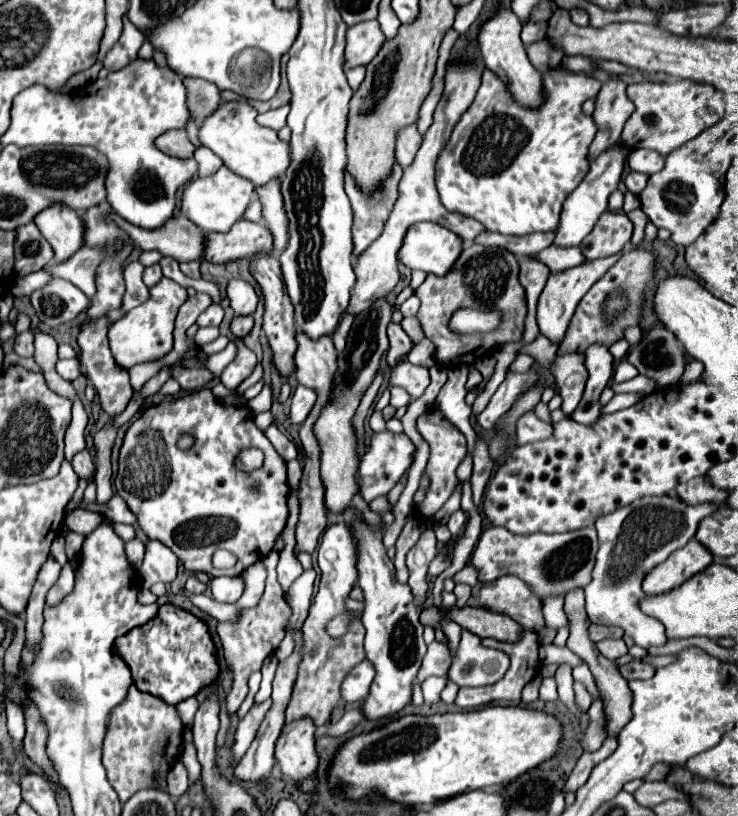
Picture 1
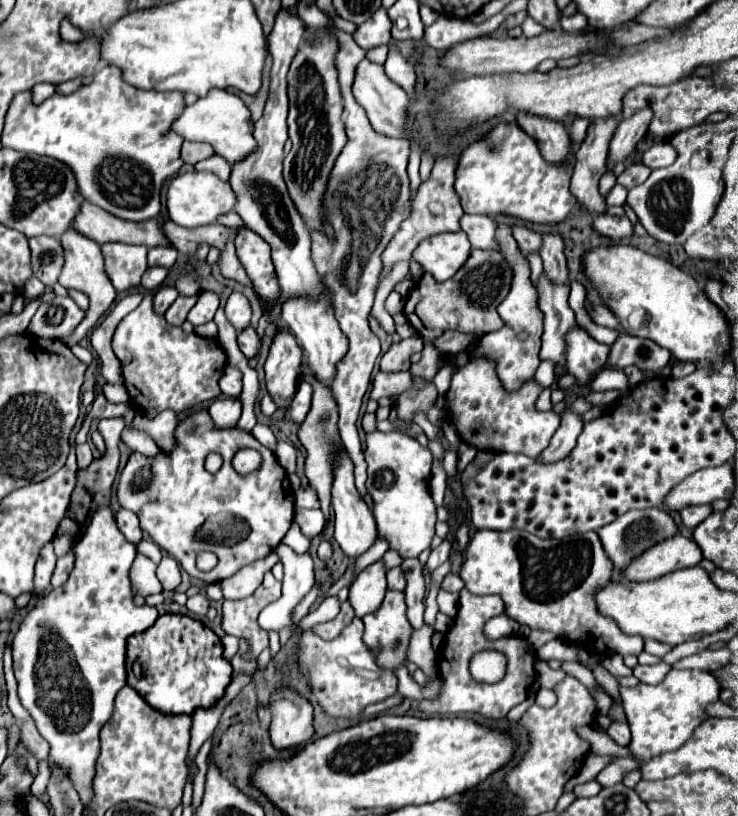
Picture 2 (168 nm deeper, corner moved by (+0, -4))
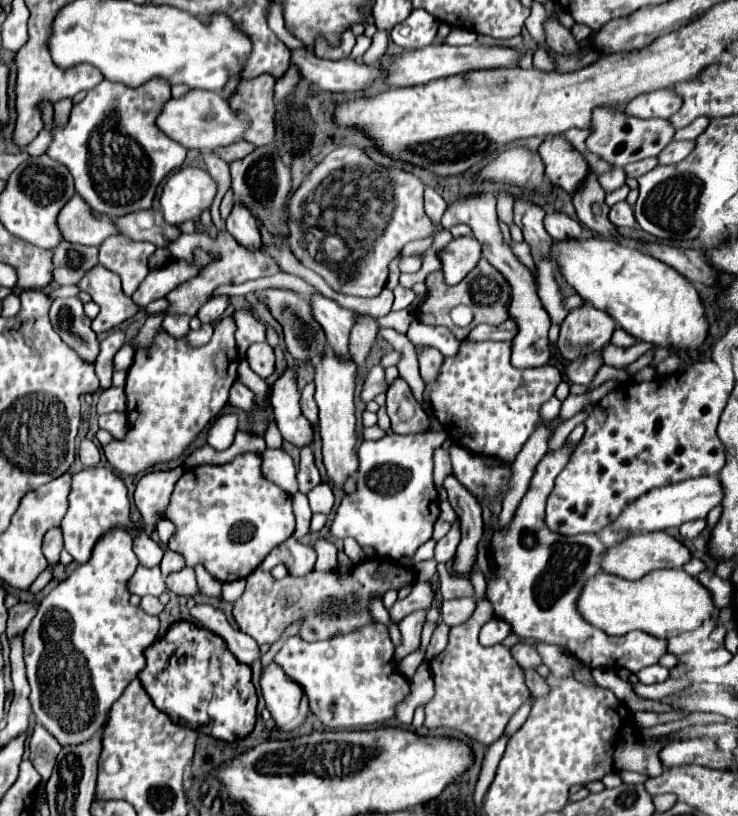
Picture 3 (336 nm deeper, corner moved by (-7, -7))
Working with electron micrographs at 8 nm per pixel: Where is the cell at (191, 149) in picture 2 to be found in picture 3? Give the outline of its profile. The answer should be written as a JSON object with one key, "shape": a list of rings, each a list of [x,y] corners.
{"shape":[[[237,139],[237,143],[231,143],[231,145],[227,145],[227,147],[215,149],[215,153],[217,153],[223,161],[227,161],[227,163],[237,161],[237,159],[243,159],[243,157],[249,155],[251,151],[255,151],[255,145],[249,143],[249,141],[245,141],[245,139]]]}

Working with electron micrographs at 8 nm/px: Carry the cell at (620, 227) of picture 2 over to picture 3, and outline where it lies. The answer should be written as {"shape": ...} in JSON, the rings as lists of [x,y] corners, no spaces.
{"shape":[[[619,201],[611,207],[611,213],[609,213],[609,219],[617,225],[617,227],[633,227],[637,221],[633,217],[633,209],[627,201]]]}

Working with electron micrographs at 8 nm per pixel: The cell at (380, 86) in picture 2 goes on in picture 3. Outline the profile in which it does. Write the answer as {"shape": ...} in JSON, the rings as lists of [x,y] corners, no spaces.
{"shape":[[[303,47],[291,49],[291,63],[311,85],[335,93],[359,91],[369,87],[369,83],[381,75],[377,67],[367,67],[365,63],[357,63],[353,59],[321,59]]]}

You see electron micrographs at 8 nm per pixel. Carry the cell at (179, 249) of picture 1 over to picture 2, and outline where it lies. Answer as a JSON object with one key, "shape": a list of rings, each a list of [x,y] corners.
{"shape":[[[84,202],[78,216],[72,222],[72,228],[82,232],[84,236],[90,236],[98,244],[124,242],[156,248],[156,246],[170,246],[170,242],[166,242],[164,236],[166,232],[162,232],[162,224],[164,224],[162,218],[146,222],[126,222],[98,208],[96,204]]]}

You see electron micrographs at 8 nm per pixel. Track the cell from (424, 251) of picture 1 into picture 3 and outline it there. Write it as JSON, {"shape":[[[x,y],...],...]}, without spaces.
{"shape":[[[457,237],[443,251],[443,273],[449,285],[457,285],[473,267],[477,267],[481,259],[481,243],[473,237]]]}

